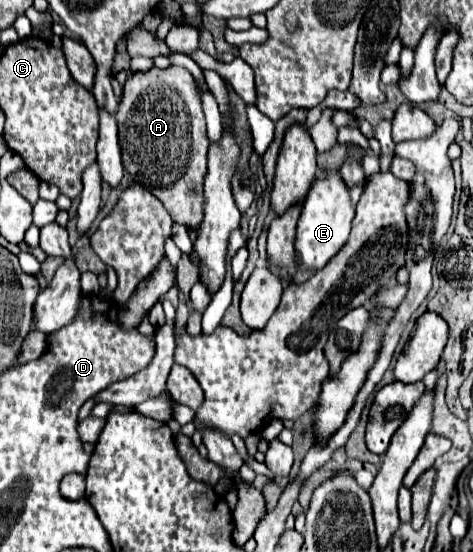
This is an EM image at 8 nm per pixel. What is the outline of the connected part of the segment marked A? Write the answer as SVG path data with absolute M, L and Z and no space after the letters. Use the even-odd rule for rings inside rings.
M172 66L166 70L150 68L146 72L134 72L128 76L124 84L124 96L116 114L120 126L120 148L124 170L136 184L142 184L148 192L152 192L170 212L172 220L186 226L186 230L198 230L204 216L204 178L206 178L206 160L210 140L206 136L206 122L202 112L200 92L192 74L186 68Z

